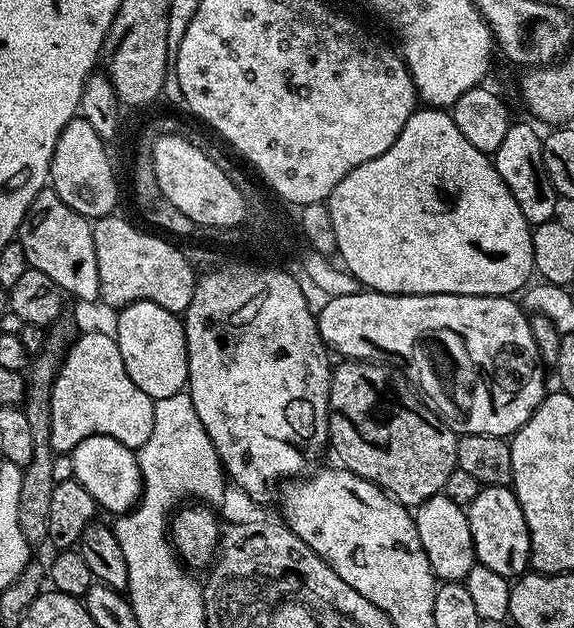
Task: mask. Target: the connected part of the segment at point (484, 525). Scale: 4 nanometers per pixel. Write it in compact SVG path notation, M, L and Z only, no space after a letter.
M485 485L480 491L481 493L466 505L477 562L490 567L490 571L498 571L498 575L515 579L529 568L532 556L532 544L522 507L511 488Z

